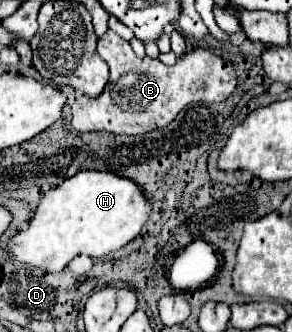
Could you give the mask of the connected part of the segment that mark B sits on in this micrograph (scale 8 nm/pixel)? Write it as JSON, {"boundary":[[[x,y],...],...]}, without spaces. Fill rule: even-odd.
{"boundary":[[[107,31],[97,43],[97,53],[109,65],[111,77],[99,97],[81,95],[75,99],[71,107],[71,125],[77,131],[143,135],[157,127],[169,125],[189,103],[225,101],[237,85],[237,75],[231,61],[209,49],[193,49],[191,53],[177,57],[177,63],[169,67],[159,59],[137,57],[127,41],[123,41],[113,31]]]}

